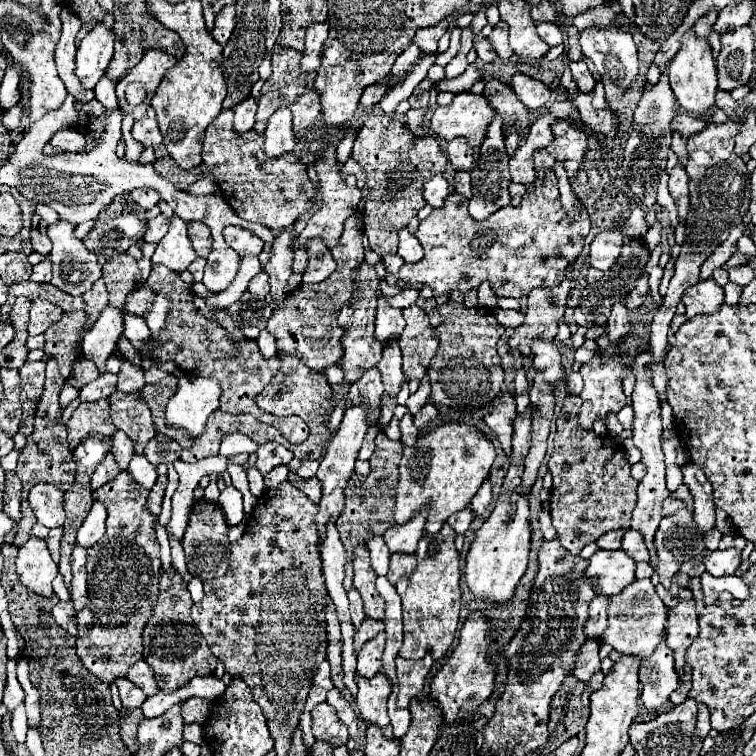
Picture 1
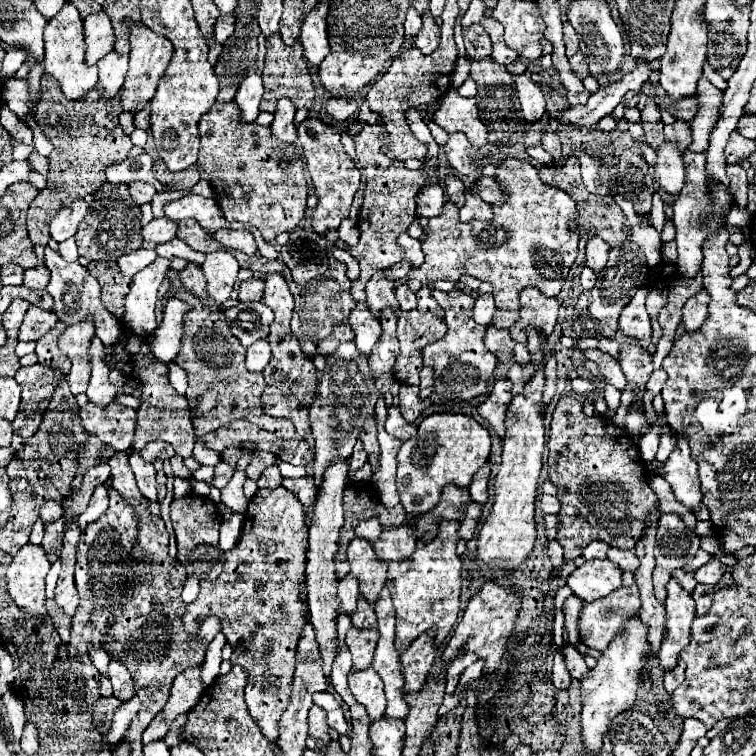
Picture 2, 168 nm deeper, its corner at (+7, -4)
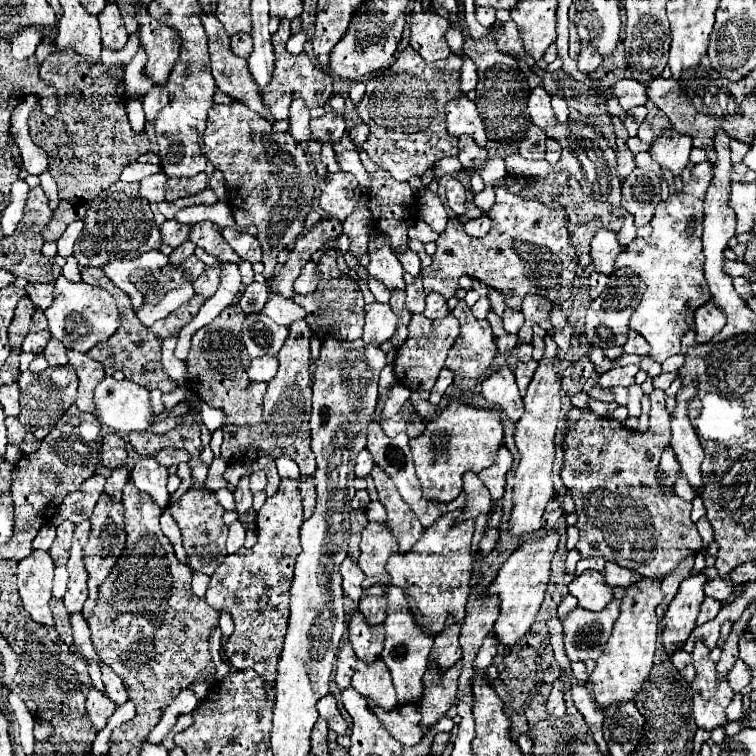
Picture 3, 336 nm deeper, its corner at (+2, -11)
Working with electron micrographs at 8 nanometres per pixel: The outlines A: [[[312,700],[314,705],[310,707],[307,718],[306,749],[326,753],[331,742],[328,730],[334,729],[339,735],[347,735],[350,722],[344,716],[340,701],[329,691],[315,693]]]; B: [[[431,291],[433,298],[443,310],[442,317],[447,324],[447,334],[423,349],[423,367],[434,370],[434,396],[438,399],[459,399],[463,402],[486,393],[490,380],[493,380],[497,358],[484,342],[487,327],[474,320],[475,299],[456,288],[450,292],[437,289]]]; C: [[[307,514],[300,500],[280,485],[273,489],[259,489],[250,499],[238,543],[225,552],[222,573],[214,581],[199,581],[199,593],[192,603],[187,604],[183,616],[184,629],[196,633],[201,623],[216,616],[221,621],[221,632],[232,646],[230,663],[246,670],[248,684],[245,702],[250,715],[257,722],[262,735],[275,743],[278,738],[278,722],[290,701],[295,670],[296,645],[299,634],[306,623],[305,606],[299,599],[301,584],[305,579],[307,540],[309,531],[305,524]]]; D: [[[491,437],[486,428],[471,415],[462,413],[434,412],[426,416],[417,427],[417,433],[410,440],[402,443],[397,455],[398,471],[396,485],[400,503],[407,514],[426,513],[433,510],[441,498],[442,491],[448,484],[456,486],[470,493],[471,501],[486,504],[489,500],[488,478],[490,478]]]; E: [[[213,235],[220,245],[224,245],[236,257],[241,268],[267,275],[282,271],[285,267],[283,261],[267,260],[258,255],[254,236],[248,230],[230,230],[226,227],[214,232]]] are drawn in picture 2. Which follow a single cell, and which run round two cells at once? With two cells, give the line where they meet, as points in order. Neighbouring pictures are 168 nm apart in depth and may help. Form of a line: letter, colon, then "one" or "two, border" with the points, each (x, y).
A: two, border (314, 705), (318, 705), (325, 712), (327, 724), (331, 728)
B: one
C: one
D: two, border (488, 461), (473, 474), (467, 489)
E: two, border (228, 250), (232, 248), (249, 255), (257, 254)

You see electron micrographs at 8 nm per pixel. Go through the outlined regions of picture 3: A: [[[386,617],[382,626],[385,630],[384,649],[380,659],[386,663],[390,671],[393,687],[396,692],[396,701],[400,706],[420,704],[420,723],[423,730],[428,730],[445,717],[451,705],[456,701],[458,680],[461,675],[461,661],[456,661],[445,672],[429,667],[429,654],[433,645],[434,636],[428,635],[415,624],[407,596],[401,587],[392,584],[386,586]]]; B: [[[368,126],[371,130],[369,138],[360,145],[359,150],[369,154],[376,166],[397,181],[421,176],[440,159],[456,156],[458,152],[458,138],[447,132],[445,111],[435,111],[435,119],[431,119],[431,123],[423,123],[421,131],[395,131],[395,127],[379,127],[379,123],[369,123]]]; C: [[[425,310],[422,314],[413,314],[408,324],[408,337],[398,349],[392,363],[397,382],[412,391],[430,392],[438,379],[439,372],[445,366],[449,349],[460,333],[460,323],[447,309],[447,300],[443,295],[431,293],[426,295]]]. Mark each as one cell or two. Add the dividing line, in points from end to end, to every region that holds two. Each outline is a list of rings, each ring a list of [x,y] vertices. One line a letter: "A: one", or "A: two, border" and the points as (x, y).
A: two, border (429, 667), (422, 679), (422, 695), (419, 702)
B: one
C: two, border (422, 314), (432, 319), (441, 318), (449, 314)

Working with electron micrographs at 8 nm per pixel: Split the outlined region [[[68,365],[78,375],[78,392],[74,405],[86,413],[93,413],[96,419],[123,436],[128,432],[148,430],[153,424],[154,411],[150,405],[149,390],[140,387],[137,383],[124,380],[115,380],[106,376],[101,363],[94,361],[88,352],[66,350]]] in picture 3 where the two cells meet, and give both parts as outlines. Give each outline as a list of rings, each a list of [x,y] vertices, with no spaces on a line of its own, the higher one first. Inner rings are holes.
[[[66,350],[68,365],[78,375],[78,392],[74,405],[86,413],[96,413],[94,407],[94,391],[97,384],[106,377],[103,365],[94,361],[88,352]]]
[[[112,376],[104,377],[95,388],[93,401],[96,419],[123,436],[128,432],[148,430],[153,424],[154,411],[150,405],[149,390],[140,387],[137,383],[124,380],[115,380]]]

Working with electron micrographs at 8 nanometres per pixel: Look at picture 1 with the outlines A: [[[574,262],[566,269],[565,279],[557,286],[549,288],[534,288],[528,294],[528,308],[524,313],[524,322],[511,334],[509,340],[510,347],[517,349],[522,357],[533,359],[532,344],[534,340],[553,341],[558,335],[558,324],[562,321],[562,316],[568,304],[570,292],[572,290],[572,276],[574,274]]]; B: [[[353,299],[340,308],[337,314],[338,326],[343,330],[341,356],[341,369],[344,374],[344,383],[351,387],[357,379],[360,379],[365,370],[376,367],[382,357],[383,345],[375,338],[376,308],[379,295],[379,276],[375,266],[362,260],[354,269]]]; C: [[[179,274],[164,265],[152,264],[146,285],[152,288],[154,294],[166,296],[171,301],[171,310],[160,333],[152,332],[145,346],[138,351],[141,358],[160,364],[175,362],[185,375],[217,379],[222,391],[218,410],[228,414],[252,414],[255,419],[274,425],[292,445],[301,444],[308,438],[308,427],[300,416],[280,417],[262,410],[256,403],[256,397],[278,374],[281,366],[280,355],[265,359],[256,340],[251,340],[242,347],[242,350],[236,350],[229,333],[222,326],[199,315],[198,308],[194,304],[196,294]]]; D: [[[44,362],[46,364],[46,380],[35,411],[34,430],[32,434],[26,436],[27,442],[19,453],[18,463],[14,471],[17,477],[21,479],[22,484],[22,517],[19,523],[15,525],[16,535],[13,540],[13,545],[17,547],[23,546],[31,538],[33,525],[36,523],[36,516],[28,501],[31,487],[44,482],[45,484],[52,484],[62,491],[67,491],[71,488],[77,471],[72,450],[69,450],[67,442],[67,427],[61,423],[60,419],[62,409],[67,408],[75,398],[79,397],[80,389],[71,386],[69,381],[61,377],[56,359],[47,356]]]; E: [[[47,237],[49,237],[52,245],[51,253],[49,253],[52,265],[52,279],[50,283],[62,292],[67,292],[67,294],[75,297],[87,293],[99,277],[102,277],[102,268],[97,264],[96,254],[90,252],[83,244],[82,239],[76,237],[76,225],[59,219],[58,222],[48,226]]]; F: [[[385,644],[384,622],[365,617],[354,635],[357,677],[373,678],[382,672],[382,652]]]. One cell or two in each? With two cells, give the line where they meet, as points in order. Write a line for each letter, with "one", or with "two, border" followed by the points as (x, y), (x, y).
A: one
B: one
C: one
D: two, border (66, 381), (58, 394), (58, 404), (61, 409)
E: one
F: two, border (383, 631), (380, 630), (374, 635), (357, 652), (357, 655)

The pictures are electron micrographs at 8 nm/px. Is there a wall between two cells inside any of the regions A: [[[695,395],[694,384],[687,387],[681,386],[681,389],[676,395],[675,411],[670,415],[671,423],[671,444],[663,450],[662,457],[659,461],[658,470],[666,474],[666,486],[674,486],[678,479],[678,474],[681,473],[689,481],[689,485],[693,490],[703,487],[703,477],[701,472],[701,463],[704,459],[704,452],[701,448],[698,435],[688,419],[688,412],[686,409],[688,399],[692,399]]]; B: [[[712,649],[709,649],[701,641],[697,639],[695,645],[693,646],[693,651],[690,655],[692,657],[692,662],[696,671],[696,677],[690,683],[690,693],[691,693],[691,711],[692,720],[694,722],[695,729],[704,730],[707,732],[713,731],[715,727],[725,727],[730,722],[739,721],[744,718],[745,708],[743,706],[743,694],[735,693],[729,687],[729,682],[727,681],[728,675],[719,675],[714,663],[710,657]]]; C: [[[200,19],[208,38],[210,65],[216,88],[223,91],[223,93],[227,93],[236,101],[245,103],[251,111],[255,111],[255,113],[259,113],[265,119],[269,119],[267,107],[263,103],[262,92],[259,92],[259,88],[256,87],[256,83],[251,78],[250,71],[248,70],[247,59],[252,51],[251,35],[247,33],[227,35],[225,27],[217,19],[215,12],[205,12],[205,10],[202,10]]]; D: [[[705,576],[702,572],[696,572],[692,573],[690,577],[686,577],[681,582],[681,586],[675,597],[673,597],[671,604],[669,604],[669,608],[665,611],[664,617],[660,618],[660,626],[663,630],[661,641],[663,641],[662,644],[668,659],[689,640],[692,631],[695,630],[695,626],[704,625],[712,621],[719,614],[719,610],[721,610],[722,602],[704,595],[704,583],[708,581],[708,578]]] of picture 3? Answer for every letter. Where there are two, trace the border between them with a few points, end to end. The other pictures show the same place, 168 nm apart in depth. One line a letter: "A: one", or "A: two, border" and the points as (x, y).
A: two, border (670, 446), (676, 459), (680, 472)
B: two, border (736, 693), (724, 711), (729, 722)
C: two, border (230, 36), (230, 48), (246, 60)
D: two, border (705, 596), (696, 616), (695, 622), (697, 624)

